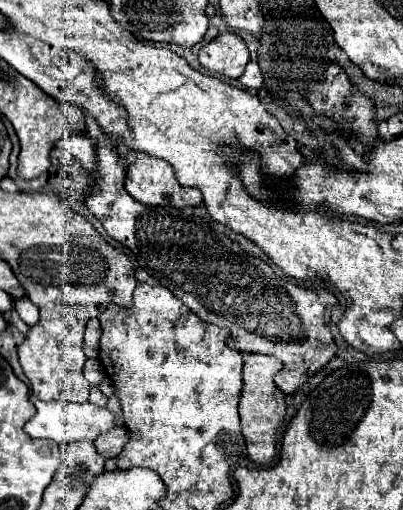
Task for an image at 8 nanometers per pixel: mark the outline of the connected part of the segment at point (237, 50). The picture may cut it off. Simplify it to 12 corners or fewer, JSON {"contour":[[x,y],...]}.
{"contour":[[222,32],[200,48],[200,64],[240,78],[250,54],[236,32]]}

